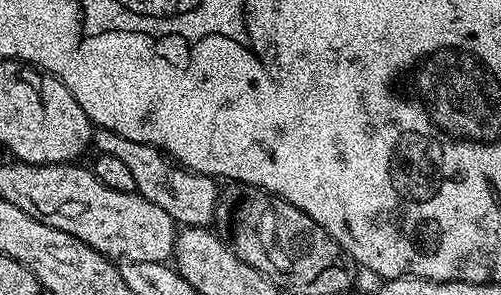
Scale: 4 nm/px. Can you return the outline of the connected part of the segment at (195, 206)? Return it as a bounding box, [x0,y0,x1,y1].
[92,127,218,227]

